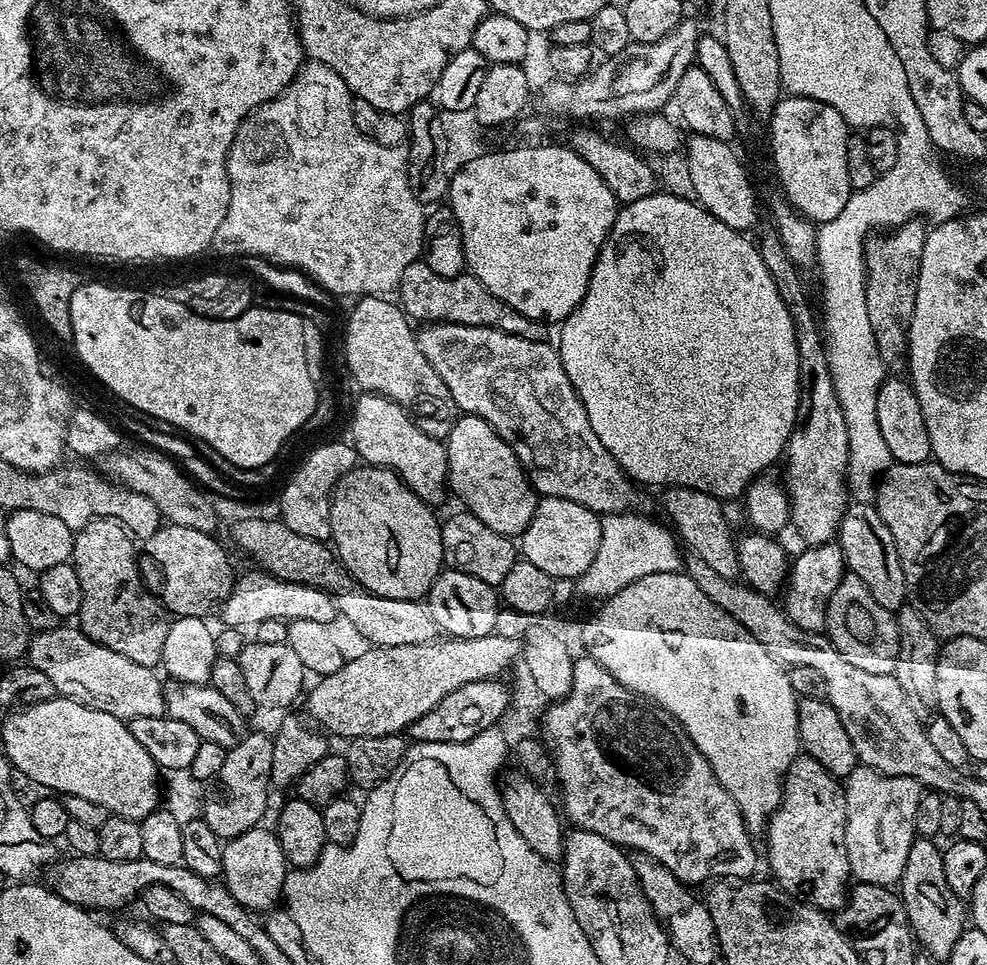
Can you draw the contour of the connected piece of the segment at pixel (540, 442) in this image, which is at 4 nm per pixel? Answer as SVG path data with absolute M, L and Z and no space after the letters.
M428 322L421 328L424 329L417 331L419 349L422 350L422 354L426 354L426 362L430 362L430 366L434 366L438 378L442 378L442 382L446 382L448 392L452 395L452 403L461 413L485 420L493 430L514 445L520 458L520 464L528 474L529 484L536 489L541 497L557 496L558 498L573 500L597 514L630 512L637 507L636 503L639 502L640 496L635 492L637 489L634 487L633 481L629 480L627 474L620 469L618 462L606 450L606 446L602 446L602 442L598 442L598 434L594 434L594 426L590 426L590 418L586 418L586 410L582 406L580 396L574 390L570 378L566 378L566 370L560 361L560 353L553 345L551 348L551 343L543 340L527 340L526 338L518 338L514 334L506 334L502 330L483 328L482 326L466 326L465 324Z

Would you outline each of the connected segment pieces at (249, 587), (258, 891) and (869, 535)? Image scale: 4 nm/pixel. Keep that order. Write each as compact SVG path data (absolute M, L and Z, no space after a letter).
M255 570L244 572L235 577L228 599L219 605L218 613L225 625L239 630L255 629L257 624L267 622L269 618L292 621L296 619L309 619L329 626L335 625L338 620L336 601L328 592L321 588L306 586L289 580L279 580L269 572Z
M257 826L238 834L224 844L222 883L242 902L244 908L257 914L267 914L281 903L290 868L282 854L280 839L275 831Z
M849 503L840 523L838 543L847 571L862 578L862 586L870 590L874 602L893 614L905 607L908 600L906 578L902 574L902 562L898 558L898 546L894 546L894 534L882 522L882 514L872 504Z

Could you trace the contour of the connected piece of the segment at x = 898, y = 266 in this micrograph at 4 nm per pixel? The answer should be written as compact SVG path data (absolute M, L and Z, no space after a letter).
M919 219L907 220L887 234L873 235L864 246L866 310L870 314L870 326L874 326L878 354L884 359L887 371L892 374L903 373L908 359L908 321L914 314L916 283L926 235L923 226Z

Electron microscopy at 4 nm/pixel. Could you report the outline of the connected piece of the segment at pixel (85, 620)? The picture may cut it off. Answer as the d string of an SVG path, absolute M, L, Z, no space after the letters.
M102 518L90 521L85 528L75 533L72 541L72 559L70 563L82 582L82 606L78 617L78 627L96 643L109 647L117 654L125 655L136 663L156 666L162 658L162 646L166 642L166 630L170 623L170 613L164 607L161 597L144 585L140 577L140 564L136 561L137 541L131 532L117 520Z

